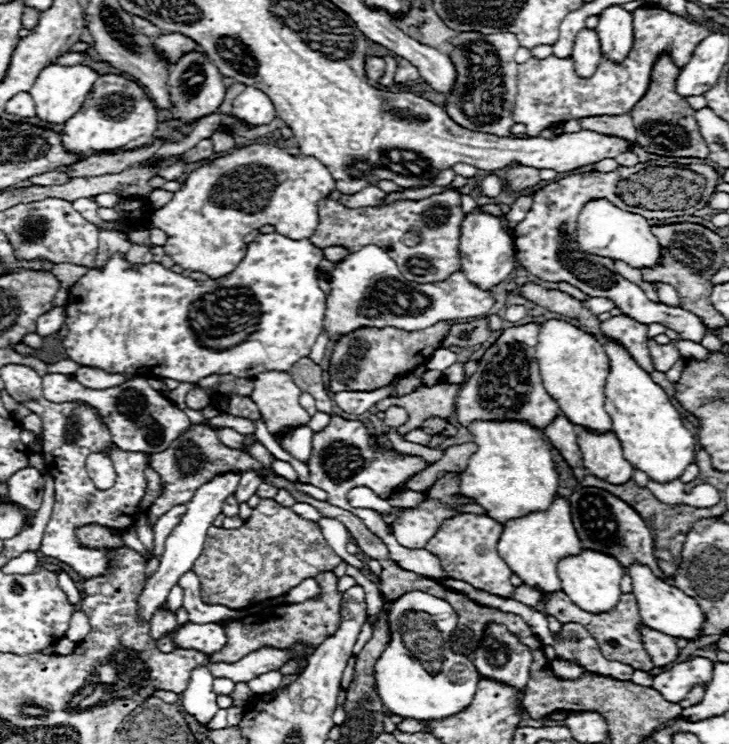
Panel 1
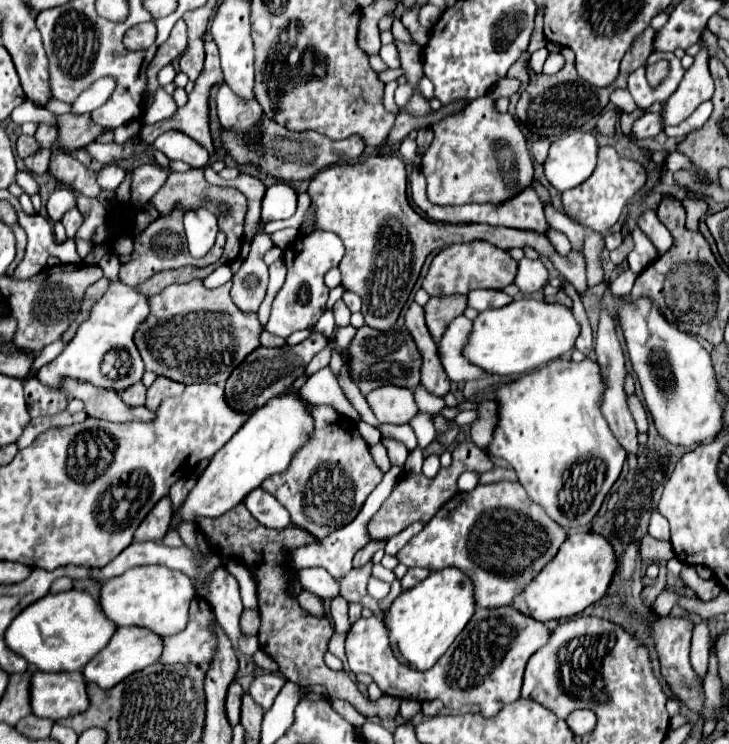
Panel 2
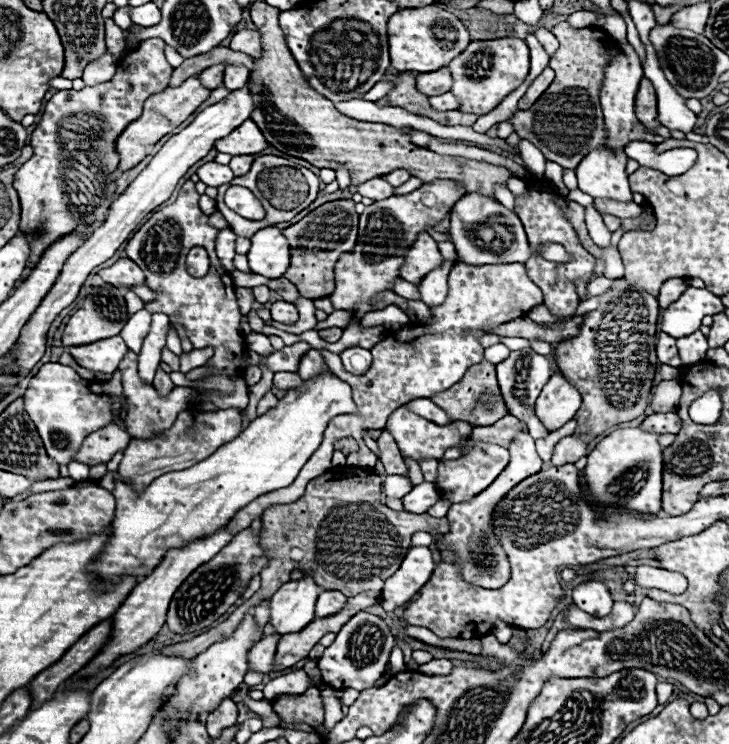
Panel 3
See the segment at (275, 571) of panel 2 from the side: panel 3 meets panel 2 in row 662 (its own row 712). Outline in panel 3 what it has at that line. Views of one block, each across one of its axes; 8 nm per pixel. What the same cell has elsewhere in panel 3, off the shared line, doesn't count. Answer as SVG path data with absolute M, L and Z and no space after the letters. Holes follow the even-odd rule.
M316 686L308 688L302 696L296 698L278 698L274 700L274 710L278 712L284 724L322 724L324 722L324 704L320 698L320 690Z

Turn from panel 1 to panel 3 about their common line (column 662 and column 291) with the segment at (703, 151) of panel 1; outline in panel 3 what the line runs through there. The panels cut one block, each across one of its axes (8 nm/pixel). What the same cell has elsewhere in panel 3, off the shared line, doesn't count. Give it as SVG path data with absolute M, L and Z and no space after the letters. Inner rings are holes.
M254 2L250 6L252 22L262 34L262 56L256 58L256 70L250 72L248 88L254 94L256 108L252 120L262 130L264 138L284 154L302 158L316 168L338 170L346 166L352 178L352 184L360 184L372 176L384 176L392 170L404 168L412 176L432 182L438 178L458 180L466 184L466 192L482 192L494 196L494 184L506 184L510 170L478 160L468 160L460 156L440 156L432 150L420 148L410 140L410 128L394 128L380 122L362 122L340 114L330 100L324 100L310 84L304 80L296 60L288 52L282 28L278 24L278 8L268 6L266 2ZM286 132L286 134L280 134ZM302 132L302 134L298 134ZM300 152L300 154L292 154Z

